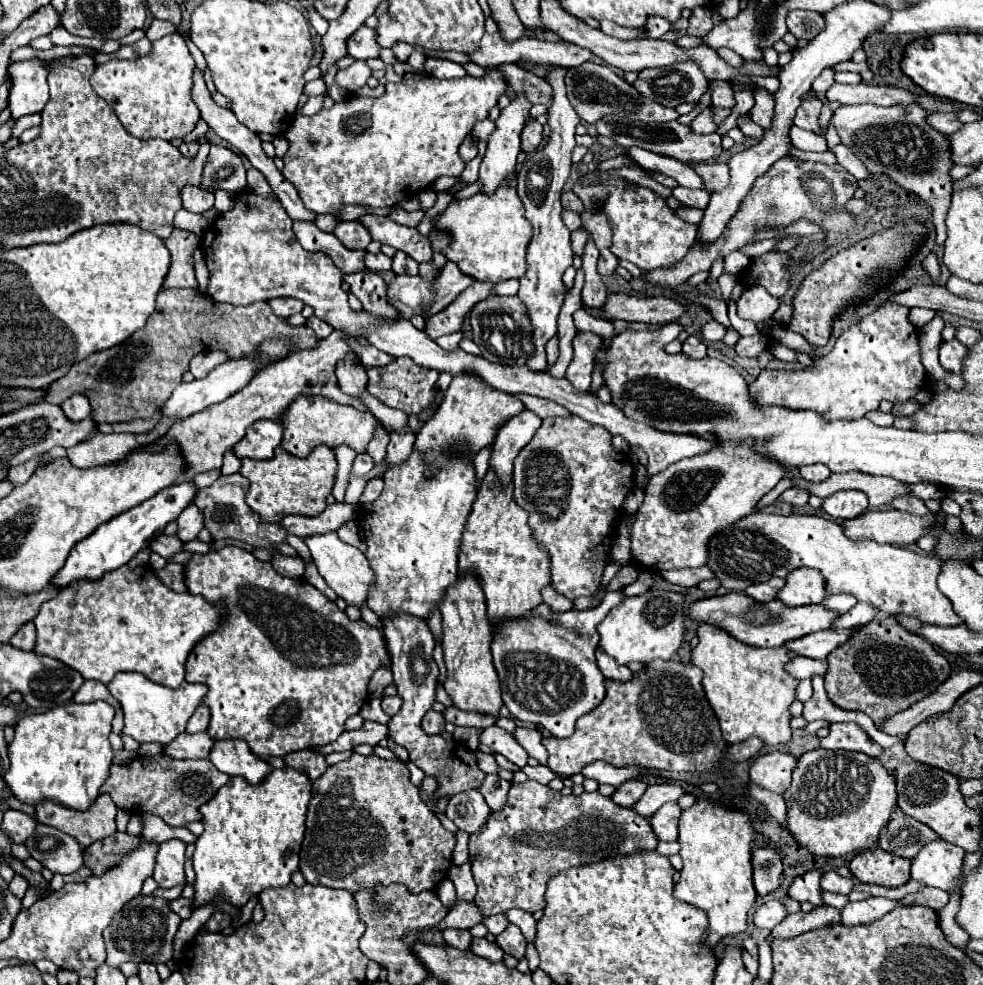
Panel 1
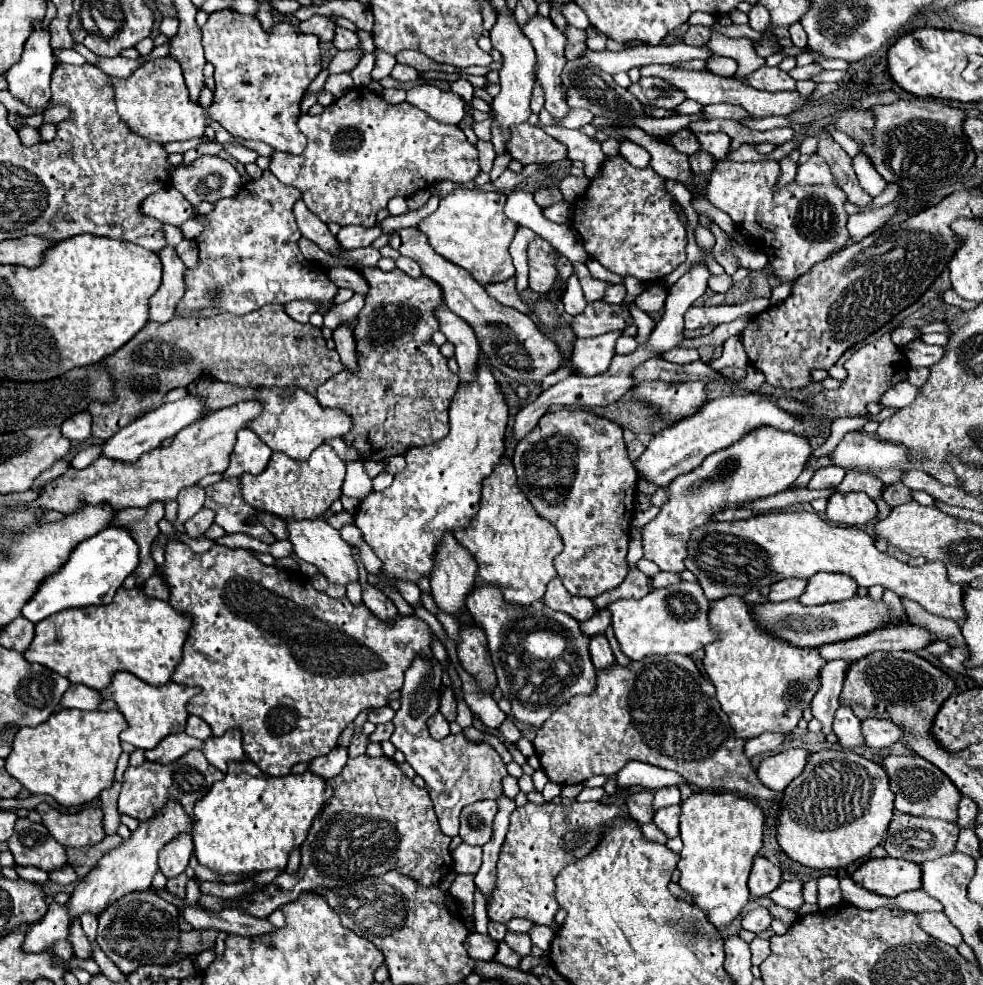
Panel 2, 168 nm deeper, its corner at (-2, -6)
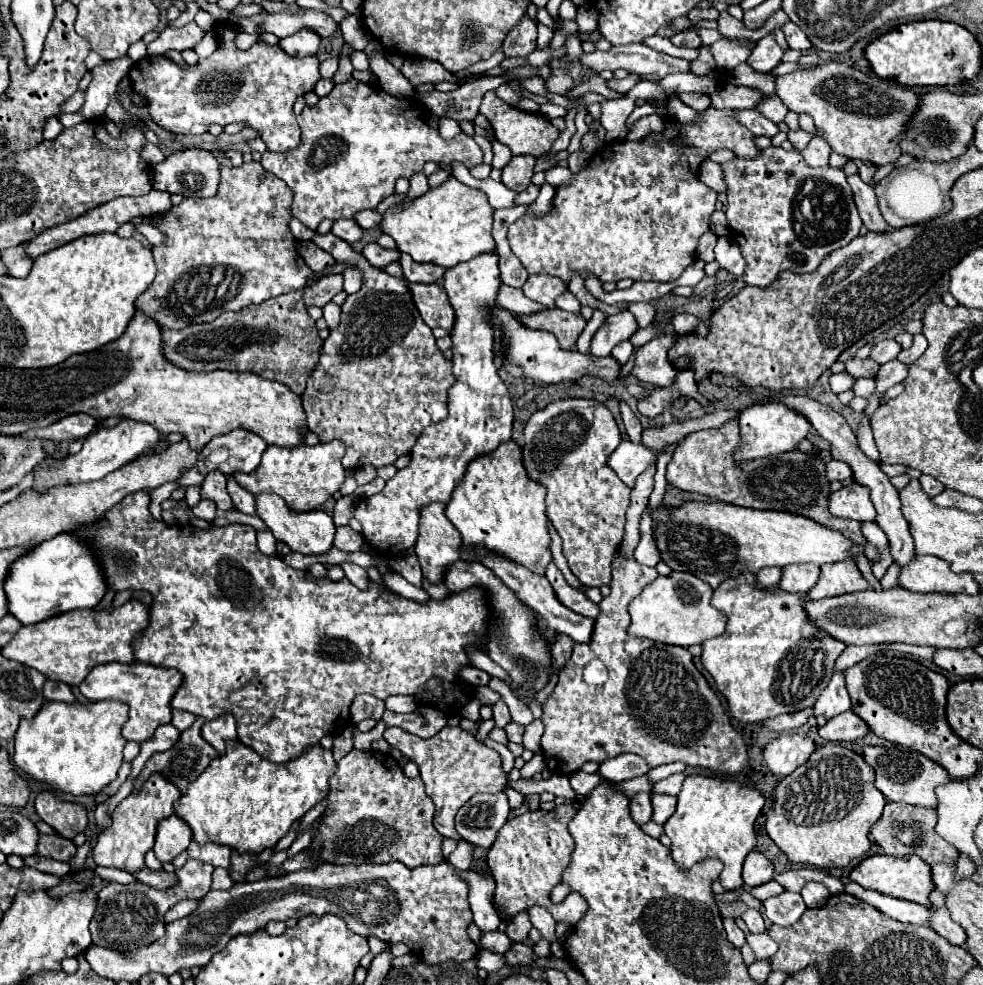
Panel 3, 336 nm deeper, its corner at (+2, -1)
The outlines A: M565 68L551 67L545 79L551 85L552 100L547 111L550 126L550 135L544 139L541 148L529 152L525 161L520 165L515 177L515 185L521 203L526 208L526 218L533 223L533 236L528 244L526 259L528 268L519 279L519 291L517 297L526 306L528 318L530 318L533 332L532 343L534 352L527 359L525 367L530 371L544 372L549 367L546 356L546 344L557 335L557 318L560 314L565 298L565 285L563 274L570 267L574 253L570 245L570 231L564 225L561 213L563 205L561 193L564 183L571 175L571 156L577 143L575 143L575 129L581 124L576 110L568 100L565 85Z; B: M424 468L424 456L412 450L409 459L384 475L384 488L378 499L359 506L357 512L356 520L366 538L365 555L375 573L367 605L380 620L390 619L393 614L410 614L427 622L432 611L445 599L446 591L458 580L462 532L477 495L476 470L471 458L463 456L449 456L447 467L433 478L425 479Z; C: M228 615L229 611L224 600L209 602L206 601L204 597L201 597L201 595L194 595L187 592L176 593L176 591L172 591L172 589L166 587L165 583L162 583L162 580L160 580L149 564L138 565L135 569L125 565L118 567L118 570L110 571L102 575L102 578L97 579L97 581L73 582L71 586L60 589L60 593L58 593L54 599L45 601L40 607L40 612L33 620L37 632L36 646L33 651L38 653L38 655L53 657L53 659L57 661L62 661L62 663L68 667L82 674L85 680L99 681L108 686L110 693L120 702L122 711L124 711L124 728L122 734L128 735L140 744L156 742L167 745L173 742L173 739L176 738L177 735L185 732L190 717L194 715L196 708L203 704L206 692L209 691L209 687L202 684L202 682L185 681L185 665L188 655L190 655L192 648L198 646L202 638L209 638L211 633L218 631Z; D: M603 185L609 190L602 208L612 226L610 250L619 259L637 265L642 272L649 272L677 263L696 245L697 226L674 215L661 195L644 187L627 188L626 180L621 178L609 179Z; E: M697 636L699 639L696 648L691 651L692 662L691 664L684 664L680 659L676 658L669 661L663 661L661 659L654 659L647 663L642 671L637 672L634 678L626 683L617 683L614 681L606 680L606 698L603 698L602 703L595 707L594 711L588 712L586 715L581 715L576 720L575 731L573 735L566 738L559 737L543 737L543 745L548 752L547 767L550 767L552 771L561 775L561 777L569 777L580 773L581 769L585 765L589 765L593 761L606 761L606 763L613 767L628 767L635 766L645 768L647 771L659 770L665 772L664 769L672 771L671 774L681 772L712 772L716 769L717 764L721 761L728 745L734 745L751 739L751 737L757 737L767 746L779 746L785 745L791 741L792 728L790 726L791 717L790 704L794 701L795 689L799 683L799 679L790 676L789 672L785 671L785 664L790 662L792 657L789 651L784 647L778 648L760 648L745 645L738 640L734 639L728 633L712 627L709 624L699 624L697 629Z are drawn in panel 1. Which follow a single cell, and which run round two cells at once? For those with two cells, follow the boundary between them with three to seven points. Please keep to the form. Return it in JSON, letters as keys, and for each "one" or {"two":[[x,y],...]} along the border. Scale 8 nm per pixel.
{"A":"one","B":"one","C":{"two":[[184,680],[178,688],[170,688],[141,672],[121,671],[108,685]]},"D":"one","E":{"two":[[691,664],[702,672],[700,682],[703,695],[717,720],[721,737],[728,744]]}}

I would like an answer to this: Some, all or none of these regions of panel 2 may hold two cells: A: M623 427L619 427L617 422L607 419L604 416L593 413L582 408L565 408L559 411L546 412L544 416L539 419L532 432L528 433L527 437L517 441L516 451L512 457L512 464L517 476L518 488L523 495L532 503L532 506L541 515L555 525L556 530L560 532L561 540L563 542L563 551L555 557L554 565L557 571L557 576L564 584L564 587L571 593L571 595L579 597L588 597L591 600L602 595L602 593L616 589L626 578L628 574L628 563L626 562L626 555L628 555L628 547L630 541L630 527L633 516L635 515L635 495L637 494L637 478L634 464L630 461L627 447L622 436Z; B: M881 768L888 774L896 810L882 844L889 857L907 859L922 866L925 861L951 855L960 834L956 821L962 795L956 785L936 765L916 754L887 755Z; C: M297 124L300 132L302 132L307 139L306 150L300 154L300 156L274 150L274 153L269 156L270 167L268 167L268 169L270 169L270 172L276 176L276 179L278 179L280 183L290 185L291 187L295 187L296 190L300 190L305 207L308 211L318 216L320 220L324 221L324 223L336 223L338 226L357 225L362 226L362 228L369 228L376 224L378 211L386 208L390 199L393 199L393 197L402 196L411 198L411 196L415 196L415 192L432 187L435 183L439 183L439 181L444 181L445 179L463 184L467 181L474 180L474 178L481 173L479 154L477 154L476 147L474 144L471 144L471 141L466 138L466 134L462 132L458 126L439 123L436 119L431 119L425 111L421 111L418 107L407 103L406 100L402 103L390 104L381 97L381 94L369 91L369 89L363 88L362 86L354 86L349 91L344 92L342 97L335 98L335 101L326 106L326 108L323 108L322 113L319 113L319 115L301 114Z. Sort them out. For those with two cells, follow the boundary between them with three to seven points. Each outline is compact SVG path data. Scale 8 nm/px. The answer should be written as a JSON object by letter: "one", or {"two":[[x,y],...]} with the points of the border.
{"A":"one","B":{"two":[[896,811],[926,817],[955,822]]},"C":"one"}

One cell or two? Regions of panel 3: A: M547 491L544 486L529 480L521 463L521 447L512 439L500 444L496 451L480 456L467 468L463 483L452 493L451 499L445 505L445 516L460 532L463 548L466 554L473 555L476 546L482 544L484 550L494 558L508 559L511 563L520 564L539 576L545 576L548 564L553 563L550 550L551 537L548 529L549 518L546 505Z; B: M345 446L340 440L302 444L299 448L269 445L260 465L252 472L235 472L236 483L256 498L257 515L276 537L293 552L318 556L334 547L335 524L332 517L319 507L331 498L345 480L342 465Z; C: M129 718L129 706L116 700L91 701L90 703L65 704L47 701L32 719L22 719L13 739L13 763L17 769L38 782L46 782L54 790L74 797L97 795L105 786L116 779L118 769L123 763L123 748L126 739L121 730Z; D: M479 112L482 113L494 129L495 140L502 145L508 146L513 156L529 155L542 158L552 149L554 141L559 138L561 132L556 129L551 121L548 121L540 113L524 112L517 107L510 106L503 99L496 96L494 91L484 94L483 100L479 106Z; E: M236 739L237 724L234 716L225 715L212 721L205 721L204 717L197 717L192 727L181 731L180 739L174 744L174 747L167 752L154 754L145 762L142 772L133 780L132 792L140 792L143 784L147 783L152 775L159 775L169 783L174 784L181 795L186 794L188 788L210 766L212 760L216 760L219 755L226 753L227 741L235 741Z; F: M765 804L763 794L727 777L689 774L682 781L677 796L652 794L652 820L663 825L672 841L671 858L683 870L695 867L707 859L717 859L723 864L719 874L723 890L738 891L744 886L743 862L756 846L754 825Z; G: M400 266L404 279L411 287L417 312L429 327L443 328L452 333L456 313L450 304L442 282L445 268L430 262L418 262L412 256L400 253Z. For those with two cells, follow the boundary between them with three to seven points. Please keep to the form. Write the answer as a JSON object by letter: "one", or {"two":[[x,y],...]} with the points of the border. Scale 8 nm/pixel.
{"A":"one","B":{"two":[[255,497],[262,492],[276,493],[294,511],[318,509]]},"C":"one","D":"one","E":{"two":[[205,721],[201,726],[200,735],[217,751],[218,755]]},"F":{"two":[[677,796],[675,809],[662,824]]},"G":{"two":[[439,282],[412,282],[410,284]]}}

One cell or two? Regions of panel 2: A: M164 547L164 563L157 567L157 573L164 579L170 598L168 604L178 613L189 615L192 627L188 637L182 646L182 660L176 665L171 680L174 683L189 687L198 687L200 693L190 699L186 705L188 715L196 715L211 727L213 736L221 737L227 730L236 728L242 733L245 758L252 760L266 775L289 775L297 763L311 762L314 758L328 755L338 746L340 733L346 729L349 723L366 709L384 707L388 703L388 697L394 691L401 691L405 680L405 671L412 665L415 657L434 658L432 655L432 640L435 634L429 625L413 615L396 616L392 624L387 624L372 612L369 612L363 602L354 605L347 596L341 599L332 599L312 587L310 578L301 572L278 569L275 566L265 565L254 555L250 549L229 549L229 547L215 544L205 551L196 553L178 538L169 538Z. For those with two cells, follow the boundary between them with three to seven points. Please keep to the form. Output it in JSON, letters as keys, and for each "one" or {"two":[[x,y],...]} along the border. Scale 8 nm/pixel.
{"A":"one"}

